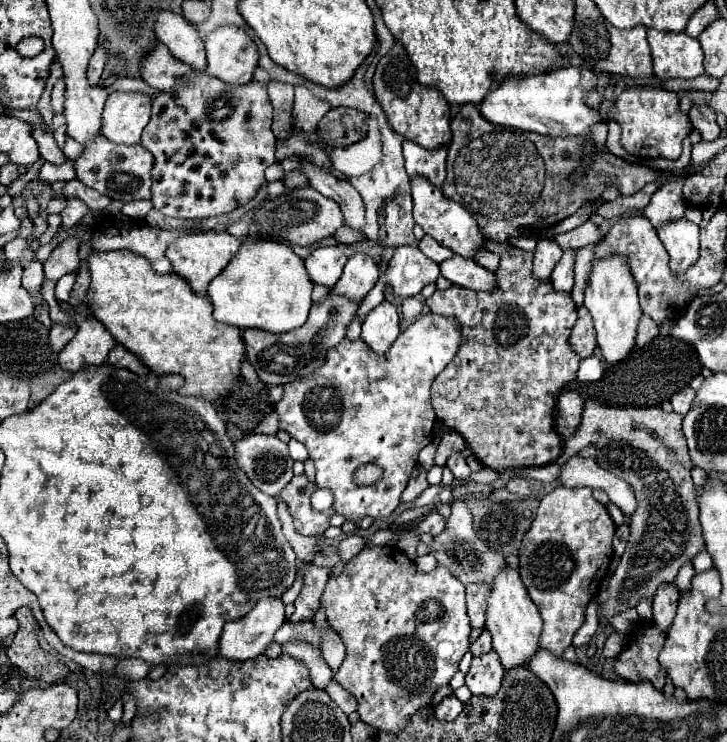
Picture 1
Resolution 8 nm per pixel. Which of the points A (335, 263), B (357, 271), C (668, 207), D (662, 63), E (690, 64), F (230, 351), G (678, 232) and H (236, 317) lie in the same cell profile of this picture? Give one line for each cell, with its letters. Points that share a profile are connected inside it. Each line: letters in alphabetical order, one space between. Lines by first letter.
A
B
C
D E
F
G
H

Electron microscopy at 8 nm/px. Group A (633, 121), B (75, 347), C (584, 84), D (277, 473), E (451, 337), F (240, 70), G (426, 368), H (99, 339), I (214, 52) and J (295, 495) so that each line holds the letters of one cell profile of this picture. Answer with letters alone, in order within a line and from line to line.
A
B H
C
D
E G
F I
J

